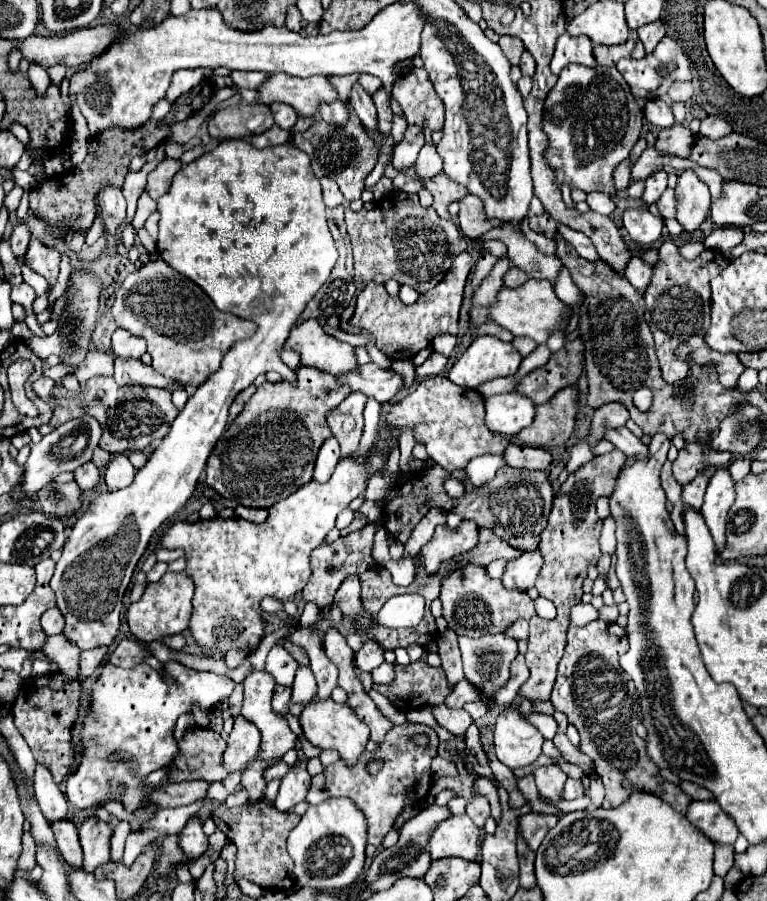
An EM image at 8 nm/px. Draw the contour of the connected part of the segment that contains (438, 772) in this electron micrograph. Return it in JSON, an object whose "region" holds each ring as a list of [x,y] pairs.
{"region":[[[435,756],[435,760],[431,762],[431,770],[433,770],[435,776],[455,776],[457,774],[455,762],[439,758],[439,756]]]}

